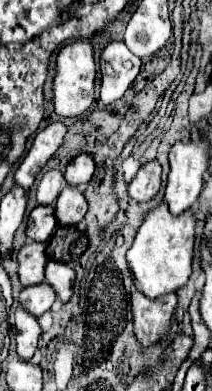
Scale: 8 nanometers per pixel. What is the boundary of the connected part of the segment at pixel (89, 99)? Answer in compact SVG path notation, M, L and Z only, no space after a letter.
M75 41L75 43L65 45L57 55L57 75L55 75L55 87L53 87L55 113L59 117L77 117L85 113L95 101L93 85L95 85L95 59L93 59L91 43Z

